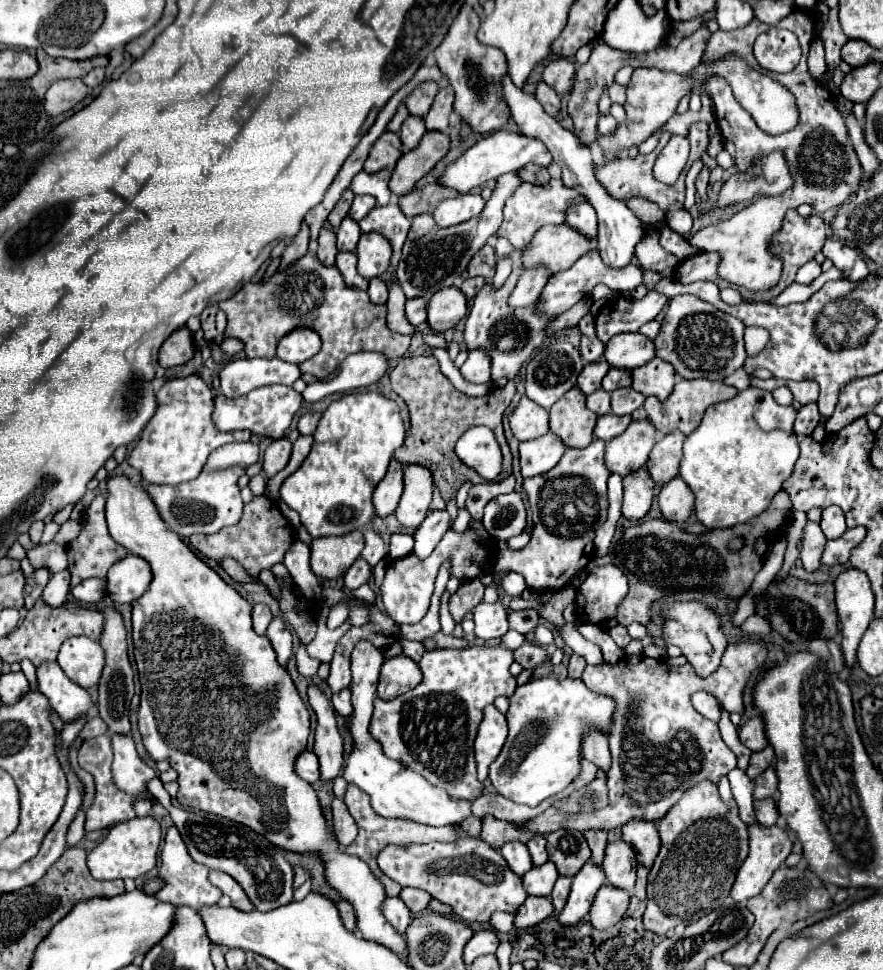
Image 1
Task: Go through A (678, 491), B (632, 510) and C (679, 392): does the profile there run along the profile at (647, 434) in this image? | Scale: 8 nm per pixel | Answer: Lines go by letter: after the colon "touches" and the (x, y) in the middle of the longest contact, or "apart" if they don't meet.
A: apart
B: touches (634, 470)
C: touches (653, 426)

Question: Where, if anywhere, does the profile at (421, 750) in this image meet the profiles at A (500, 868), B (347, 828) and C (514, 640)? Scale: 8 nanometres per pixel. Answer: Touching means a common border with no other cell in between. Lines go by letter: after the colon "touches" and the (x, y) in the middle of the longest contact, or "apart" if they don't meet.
A: apart
B: apart
C: touches (505, 648)

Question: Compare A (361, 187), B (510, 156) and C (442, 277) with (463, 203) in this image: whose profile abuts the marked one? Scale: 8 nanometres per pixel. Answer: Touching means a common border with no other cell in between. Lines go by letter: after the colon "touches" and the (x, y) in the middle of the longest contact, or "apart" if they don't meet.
A: apart
B: touches (469, 192)
C: touches (462, 222)

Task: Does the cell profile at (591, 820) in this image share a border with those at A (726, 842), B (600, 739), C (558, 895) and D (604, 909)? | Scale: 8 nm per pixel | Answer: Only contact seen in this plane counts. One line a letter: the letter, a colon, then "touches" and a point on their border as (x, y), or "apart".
A: touches (683, 793)
B: touches (610, 753)
C: apart
D: apart

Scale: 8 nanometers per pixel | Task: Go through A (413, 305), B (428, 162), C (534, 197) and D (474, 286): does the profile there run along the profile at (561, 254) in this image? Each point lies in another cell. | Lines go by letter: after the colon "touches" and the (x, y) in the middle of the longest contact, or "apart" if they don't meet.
A: apart
B: apart
C: touches (540, 228)
D: apart

